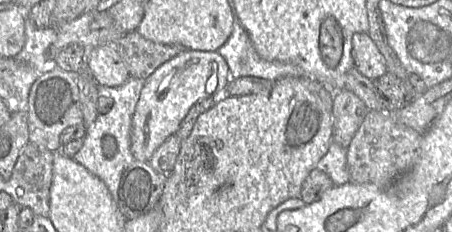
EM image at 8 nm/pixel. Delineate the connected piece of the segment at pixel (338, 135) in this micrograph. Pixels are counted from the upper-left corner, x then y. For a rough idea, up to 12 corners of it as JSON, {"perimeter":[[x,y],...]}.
{"perimeter":[[353,92],[334,93],[332,141],[347,148],[368,108]]}

